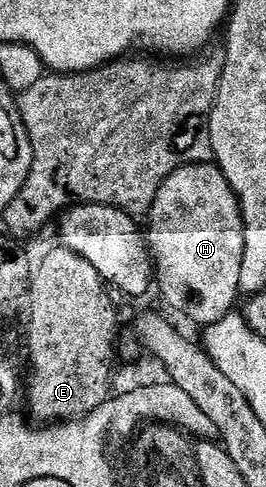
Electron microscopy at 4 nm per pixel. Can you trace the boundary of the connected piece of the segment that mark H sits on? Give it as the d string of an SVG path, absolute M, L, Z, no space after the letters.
M202 162L202 163L189 163L187 167L181 167L180 169L176 169L173 173L168 176L163 183L160 185L160 189L156 193L156 197L154 198L153 205L150 206L150 213L148 216L148 222L150 222L150 235L148 231L148 251L149 254L152 256L152 267L153 270L156 272L158 270L158 283L156 279L156 287L159 287L162 290L162 295L164 298L167 299L170 303L178 303L178 307L180 310L183 311L184 314L187 315L188 318L191 319L194 323L202 323L201 325L209 325L211 323L216 323L220 321L224 316L231 314L235 310L234 302L240 299L240 294L238 292L238 286L240 285L240 269L241 269L241 261L245 255L245 233L246 228L243 226L242 222L242 208L240 208L238 204L238 197L235 195L234 190L230 188L230 183L224 177L224 173L217 167L213 162Z

